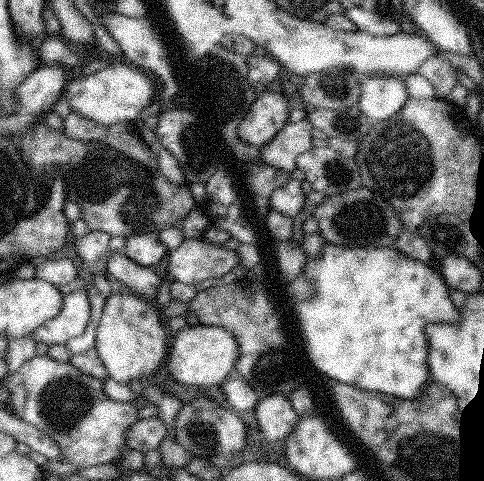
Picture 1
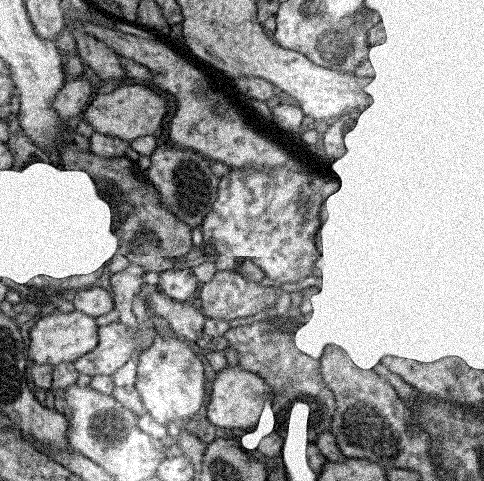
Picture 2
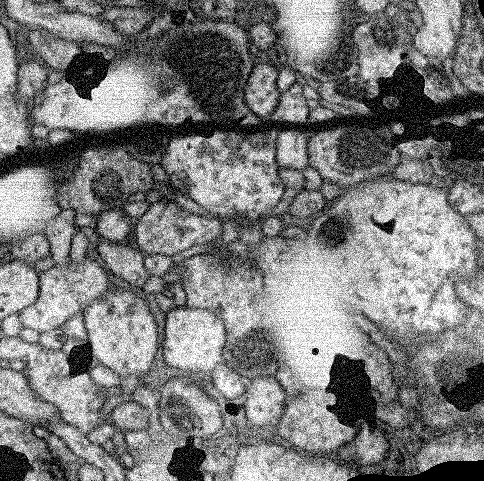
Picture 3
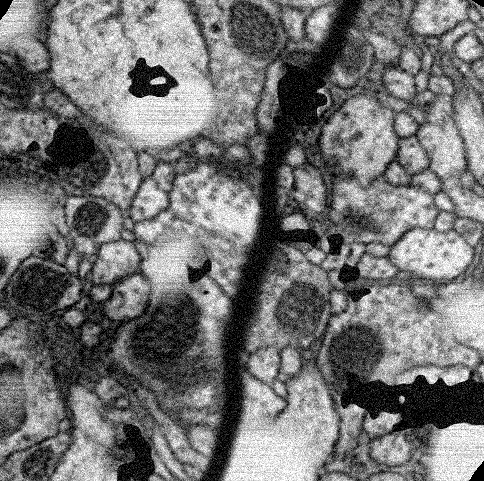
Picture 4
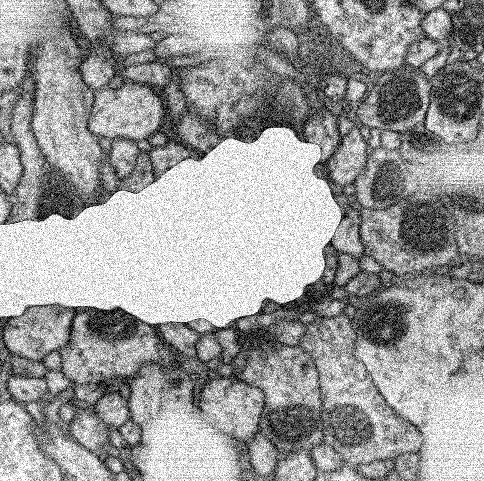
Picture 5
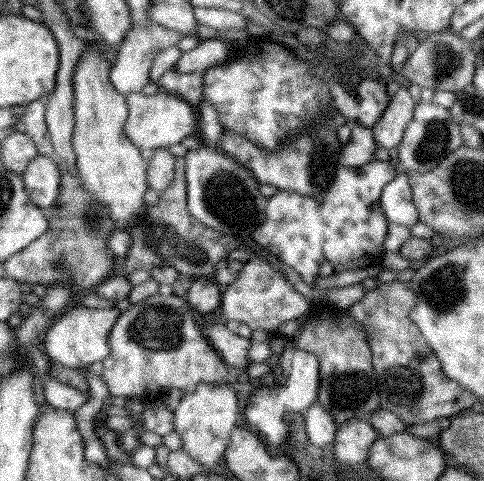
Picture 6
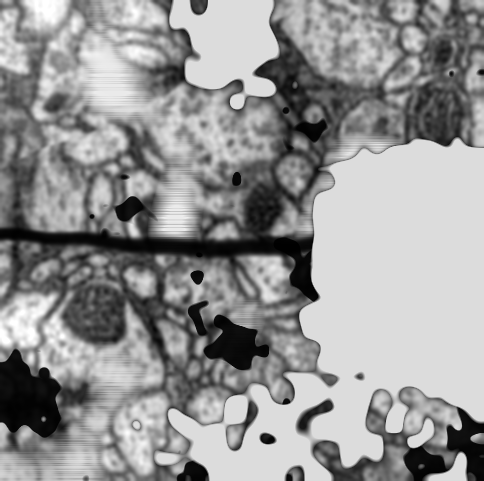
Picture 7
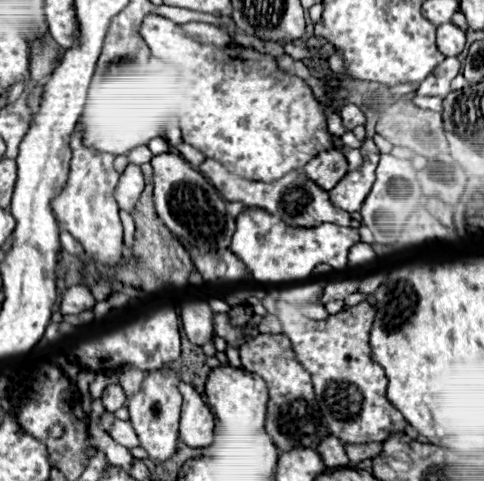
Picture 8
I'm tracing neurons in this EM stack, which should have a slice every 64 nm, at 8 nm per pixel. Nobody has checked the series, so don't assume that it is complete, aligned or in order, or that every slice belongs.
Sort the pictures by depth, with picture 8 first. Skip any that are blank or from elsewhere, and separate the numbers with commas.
8, 7, 6, 5, 4, 3, 2, 1

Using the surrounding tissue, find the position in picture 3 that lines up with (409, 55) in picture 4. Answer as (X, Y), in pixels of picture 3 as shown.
(134, 444)

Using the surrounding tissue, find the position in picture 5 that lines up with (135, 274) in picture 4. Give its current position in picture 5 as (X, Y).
(326, 157)

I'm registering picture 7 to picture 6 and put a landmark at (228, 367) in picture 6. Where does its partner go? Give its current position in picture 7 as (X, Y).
(163, 360)

